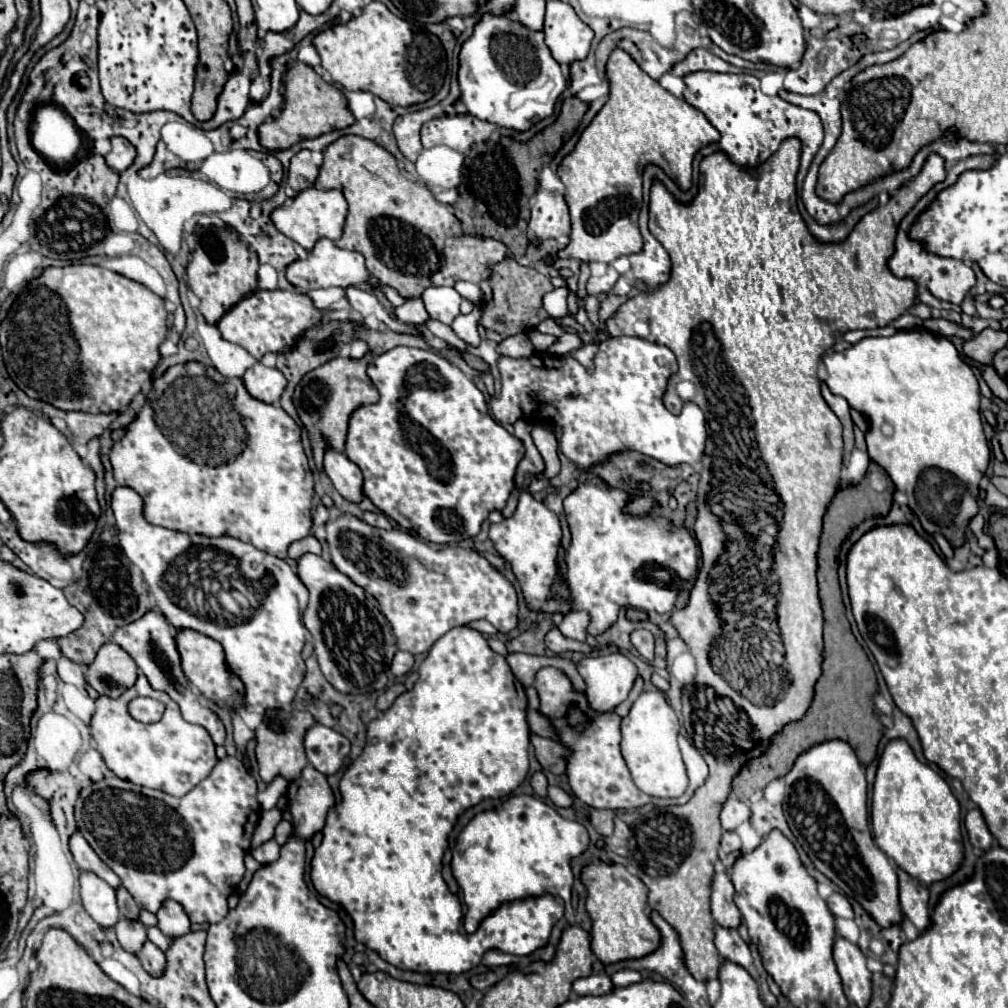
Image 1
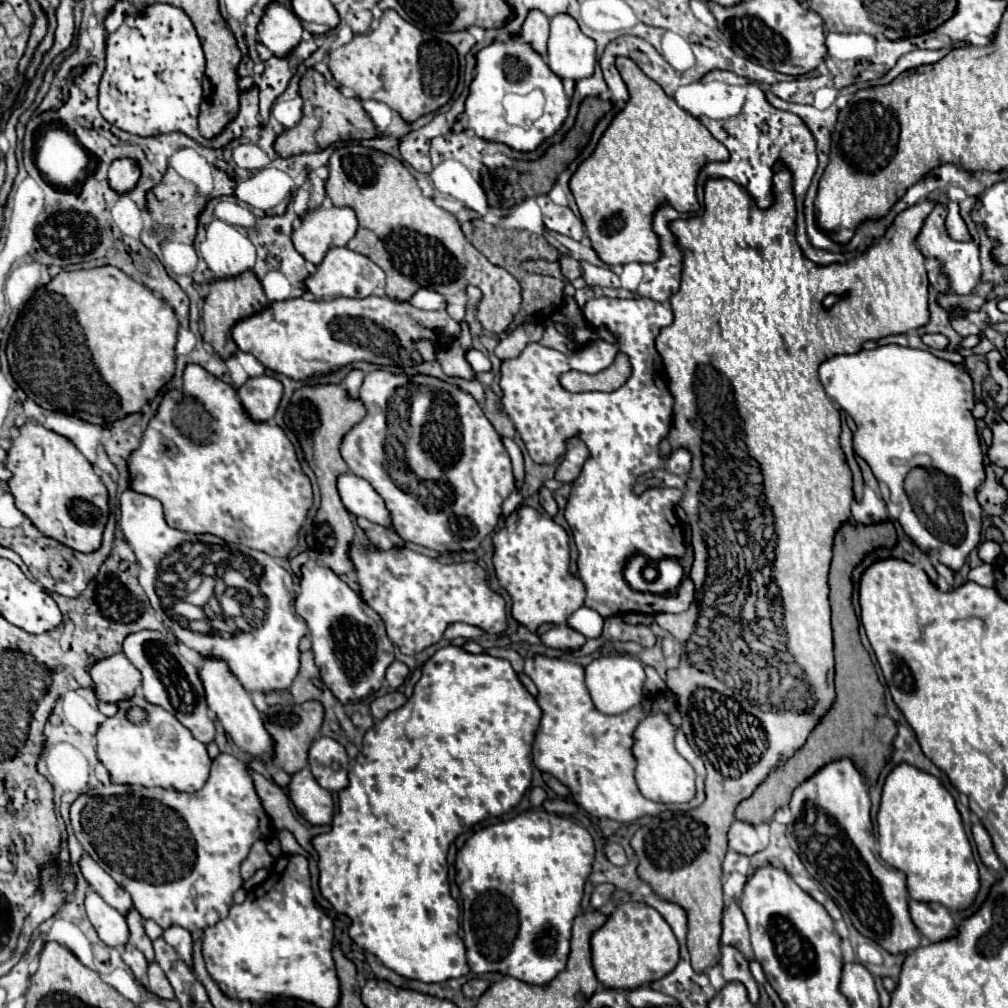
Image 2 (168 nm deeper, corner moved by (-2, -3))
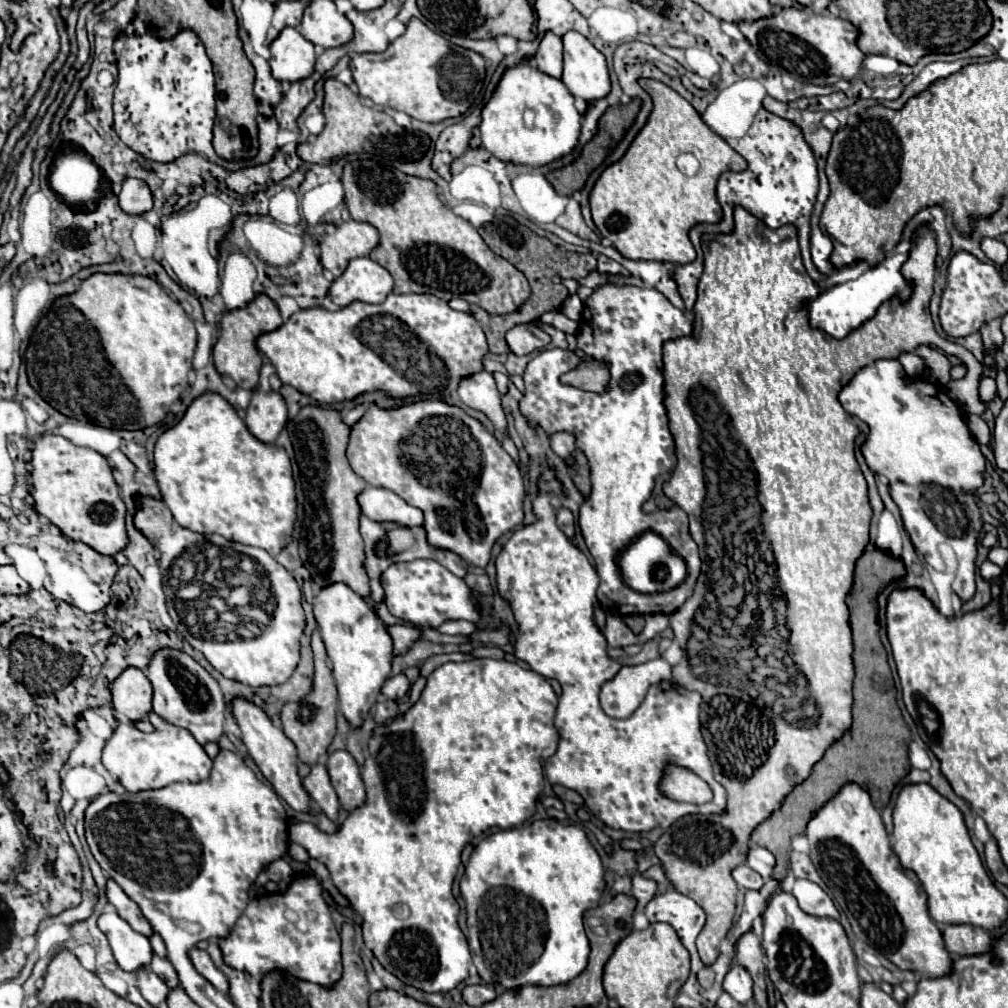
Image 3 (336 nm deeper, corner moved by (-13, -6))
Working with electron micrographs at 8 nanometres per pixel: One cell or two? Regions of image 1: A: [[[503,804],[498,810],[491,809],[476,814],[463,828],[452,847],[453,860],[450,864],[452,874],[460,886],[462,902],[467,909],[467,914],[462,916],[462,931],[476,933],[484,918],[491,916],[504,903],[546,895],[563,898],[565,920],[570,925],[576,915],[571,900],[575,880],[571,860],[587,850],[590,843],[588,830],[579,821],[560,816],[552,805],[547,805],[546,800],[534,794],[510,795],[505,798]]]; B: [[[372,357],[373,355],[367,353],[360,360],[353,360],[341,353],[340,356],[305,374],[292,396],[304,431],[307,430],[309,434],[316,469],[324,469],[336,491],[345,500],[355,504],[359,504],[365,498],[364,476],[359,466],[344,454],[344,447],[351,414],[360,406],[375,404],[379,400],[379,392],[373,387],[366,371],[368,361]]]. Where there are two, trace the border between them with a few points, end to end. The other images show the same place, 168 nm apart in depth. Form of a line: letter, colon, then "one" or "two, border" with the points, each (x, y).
A: one
B: two, border (343, 453), (329, 448), (323, 455), (324, 468)

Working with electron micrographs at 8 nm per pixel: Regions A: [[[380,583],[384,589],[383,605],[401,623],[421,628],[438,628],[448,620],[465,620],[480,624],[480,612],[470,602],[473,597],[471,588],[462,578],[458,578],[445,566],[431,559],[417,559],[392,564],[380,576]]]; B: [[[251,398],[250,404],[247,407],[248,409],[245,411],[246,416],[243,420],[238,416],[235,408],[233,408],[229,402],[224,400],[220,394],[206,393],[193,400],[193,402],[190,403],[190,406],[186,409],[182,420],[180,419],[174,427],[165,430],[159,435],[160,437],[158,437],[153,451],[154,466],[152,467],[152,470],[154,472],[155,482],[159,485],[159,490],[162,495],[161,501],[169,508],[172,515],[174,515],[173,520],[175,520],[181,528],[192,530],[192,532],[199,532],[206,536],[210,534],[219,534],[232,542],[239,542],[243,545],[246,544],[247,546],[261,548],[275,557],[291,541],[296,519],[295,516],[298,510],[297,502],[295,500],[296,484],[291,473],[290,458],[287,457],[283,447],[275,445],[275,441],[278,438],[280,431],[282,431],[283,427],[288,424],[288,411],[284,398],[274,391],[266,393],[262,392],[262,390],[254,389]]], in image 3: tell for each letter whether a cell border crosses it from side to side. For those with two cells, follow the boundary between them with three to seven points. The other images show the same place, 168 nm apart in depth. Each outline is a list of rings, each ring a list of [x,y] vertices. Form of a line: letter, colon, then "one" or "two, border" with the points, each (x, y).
A: one
B: two, border (243, 420), (247, 429), (256, 438), (274, 445)

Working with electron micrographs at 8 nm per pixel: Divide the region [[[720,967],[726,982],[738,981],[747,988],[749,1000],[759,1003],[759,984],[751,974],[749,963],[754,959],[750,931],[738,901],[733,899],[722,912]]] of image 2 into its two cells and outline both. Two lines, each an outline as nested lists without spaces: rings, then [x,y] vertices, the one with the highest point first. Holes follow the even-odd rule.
[[[733,899],[722,912],[721,919],[722,935],[720,944],[733,945],[750,961],[754,959],[751,946],[750,931],[745,915],[741,911],[738,901]]]
[[[720,944],[720,967],[726,982],[738,981],[747,988],[749,1000],[754,1005],[759,1003],[759,984],[753,978],[749,968],[749,960],[733,945]]]

